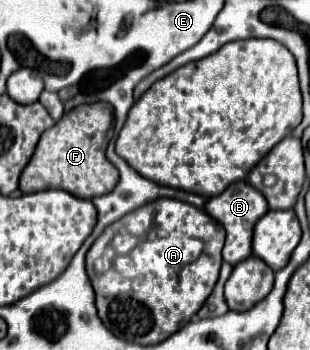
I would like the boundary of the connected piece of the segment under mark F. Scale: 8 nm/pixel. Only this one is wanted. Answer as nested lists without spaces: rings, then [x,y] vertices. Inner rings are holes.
[[[90,103],[74,107],[62,119],[42,133],[38,147],[20,175],[20,191],[36,193],[46,189],[64,189],[82,199],[92,199],[114,189],[118,169],[106,159],[108,131],[112,127],[112,107],[108,103]]]

